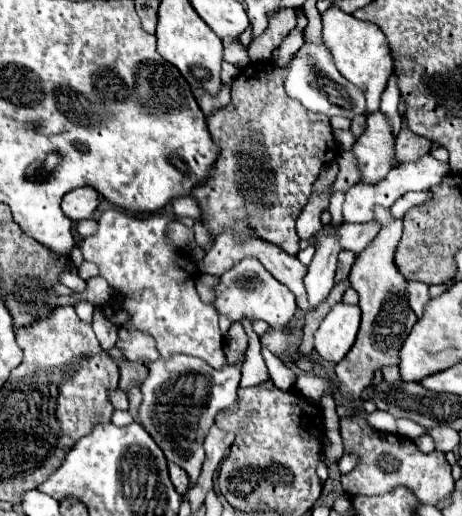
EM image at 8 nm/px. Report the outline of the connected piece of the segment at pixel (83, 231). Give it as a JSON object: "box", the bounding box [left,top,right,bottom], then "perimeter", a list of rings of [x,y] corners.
{"box":[76,218,96,238],"perimeter":[[[88,218],[88,220],[78,220],[78,222],[76,222],[76,234],[78,234],[80,238],[90,236],[90,234],[94,234],[94,232],[96,232],[96,220]]]}

